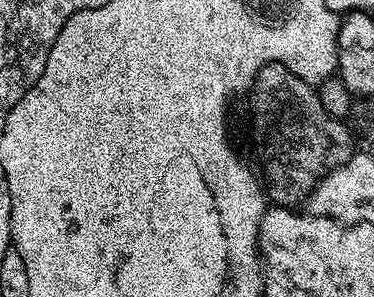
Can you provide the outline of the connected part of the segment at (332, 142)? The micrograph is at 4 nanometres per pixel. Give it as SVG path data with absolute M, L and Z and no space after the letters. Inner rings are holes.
M282 63L263 65L247 92L247 98L249 115L253 118L253 143L257 146L257 159L261 162L259 175L270 204L290 209L296 208L296 203L304 204L313 192L313 187L327 172L343 165L354 155L353 132L349 130L348 122L331 117L331 113L323 109L323 101L319 101L316 86L295 77L295 73L291 73L291 69Z

